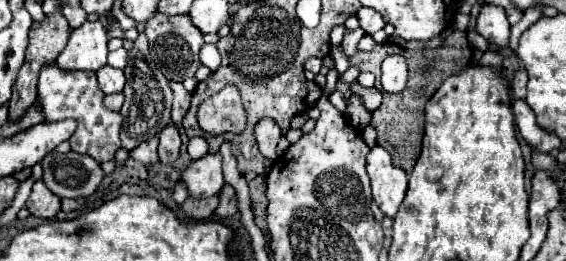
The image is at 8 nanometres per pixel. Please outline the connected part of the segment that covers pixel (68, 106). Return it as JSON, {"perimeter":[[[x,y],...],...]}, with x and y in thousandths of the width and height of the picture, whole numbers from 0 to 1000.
{"perimeter":[[[99,238],[74,261],[67,314],[67,375],[78,406],[81,467],[99,467],[113,452],[131,452],[138,467],[134,506],[124,529],[124,559],[138,590],[155,590],[170,605],[170,621],[201,613],[201,582],[212,567],[212,483],[216,444],[208,429],[194,429],[180,398],[180,345],[170,314],[170,276],[141,276],[141,268],[110,268]]]}

